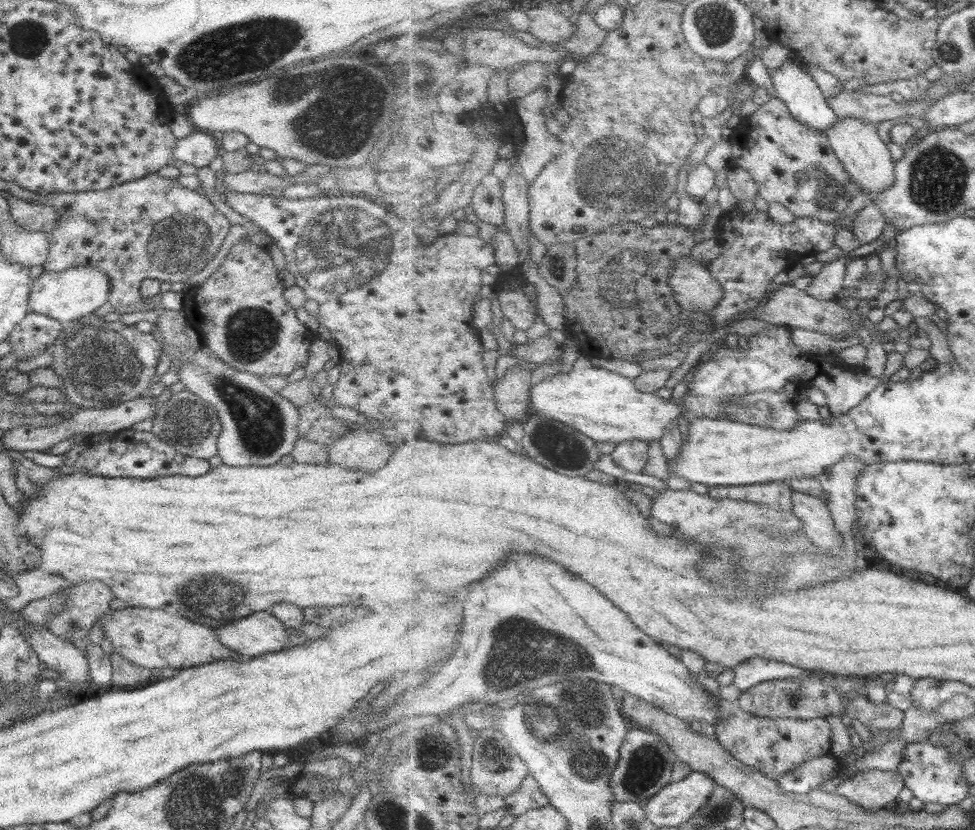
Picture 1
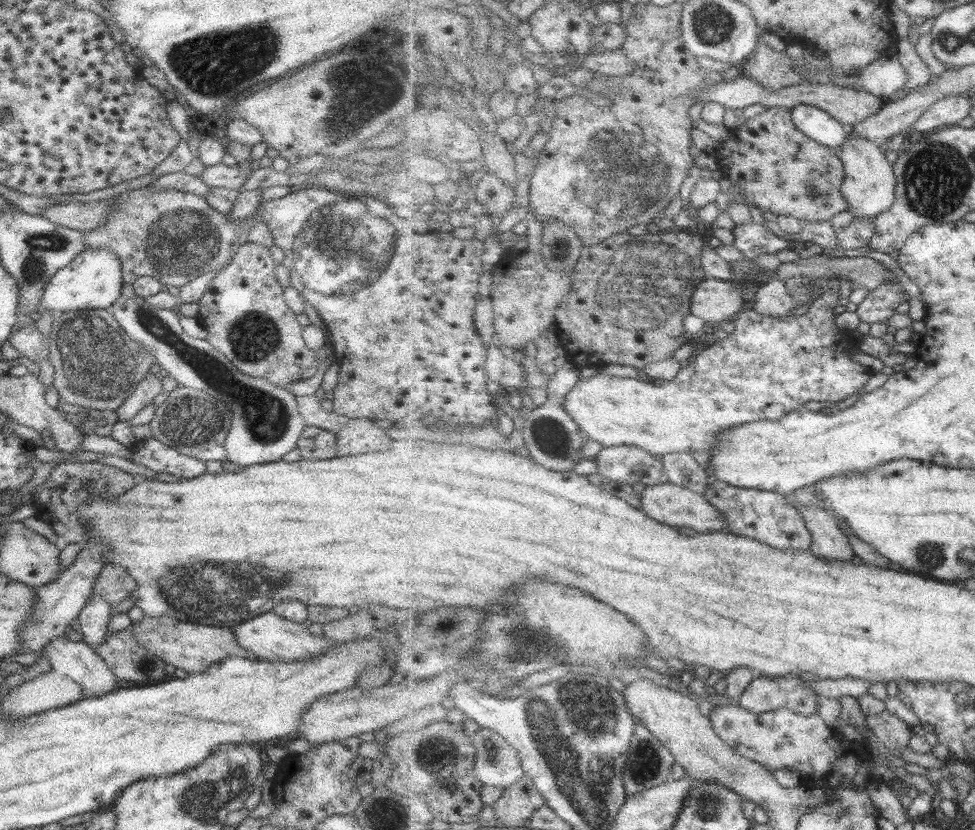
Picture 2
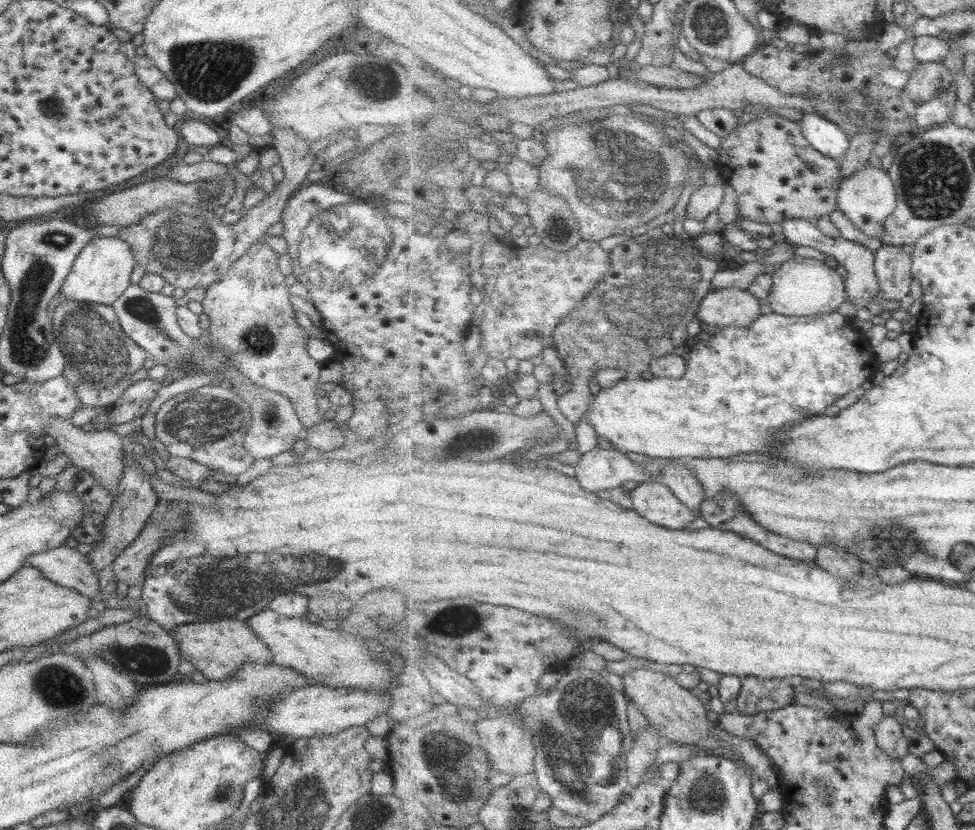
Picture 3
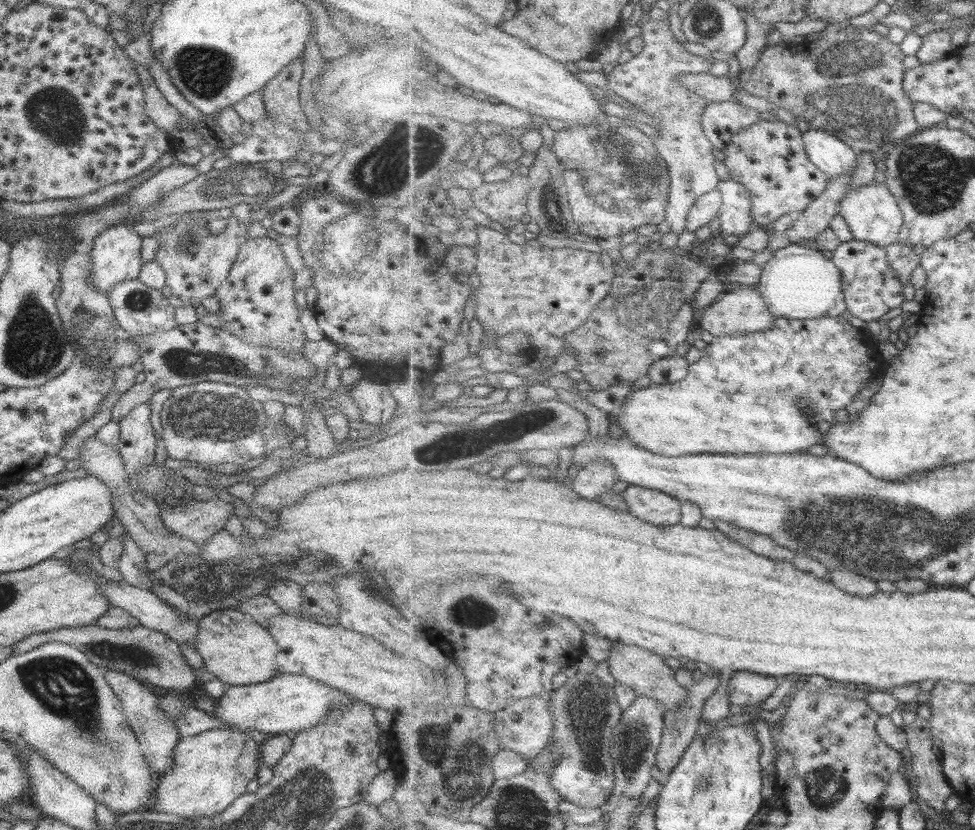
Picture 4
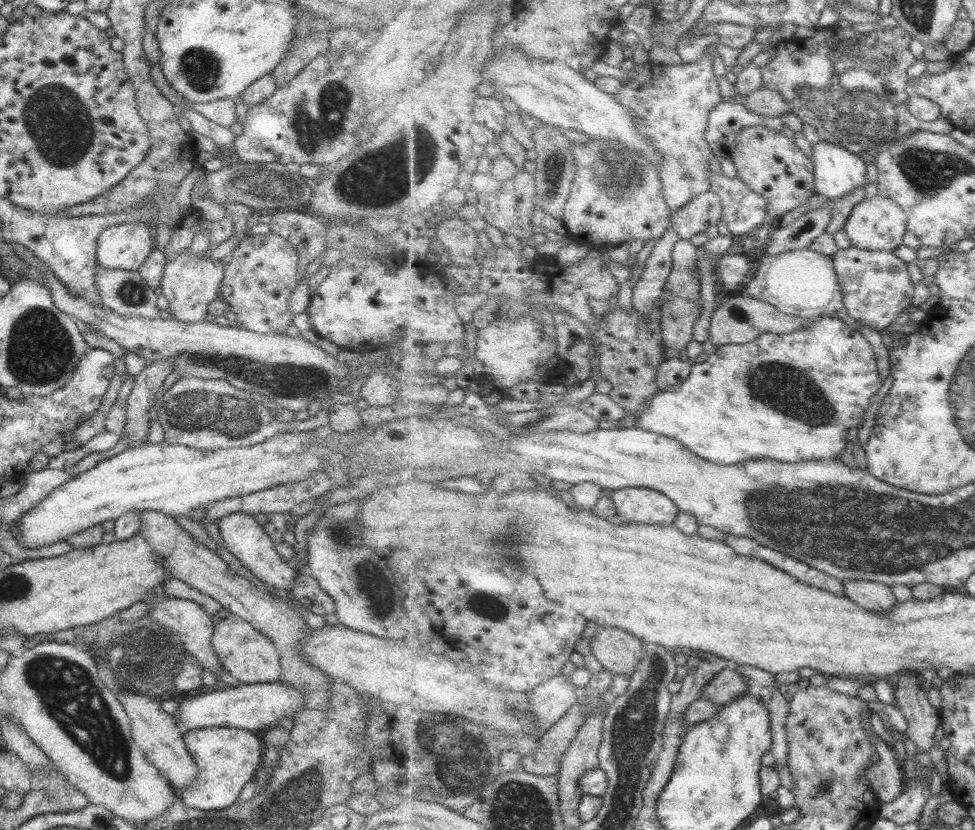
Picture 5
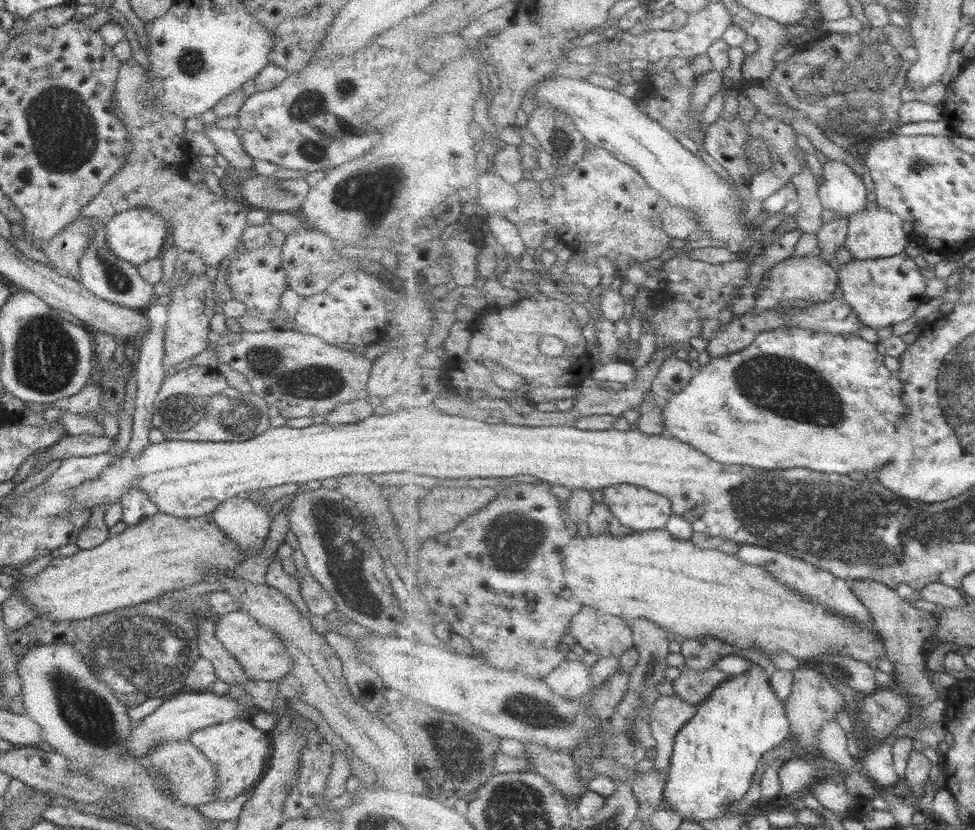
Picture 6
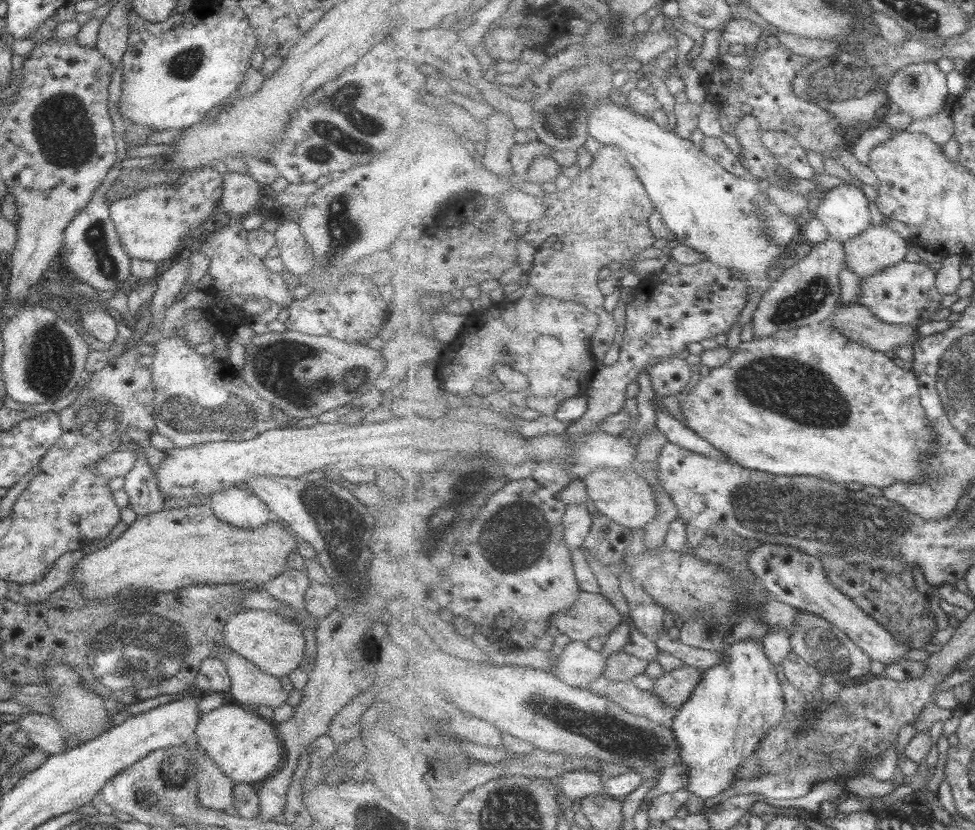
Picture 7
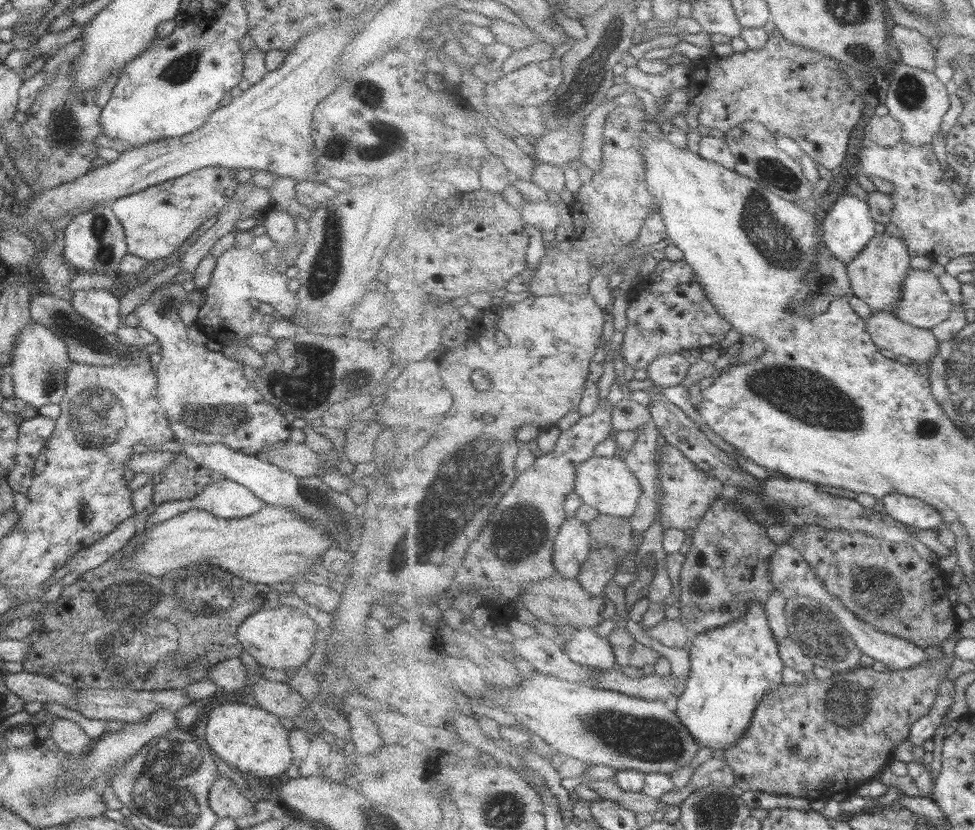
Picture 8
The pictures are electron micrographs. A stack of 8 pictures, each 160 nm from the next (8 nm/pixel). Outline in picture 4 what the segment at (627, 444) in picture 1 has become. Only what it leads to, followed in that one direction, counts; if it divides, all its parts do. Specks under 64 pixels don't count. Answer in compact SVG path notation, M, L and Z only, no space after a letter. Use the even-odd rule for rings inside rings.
M591 462L581 468L570 482L571 488L579 496L587 499L599 499L605 492L610 492L613 484L617 484L619 476L611 462Z

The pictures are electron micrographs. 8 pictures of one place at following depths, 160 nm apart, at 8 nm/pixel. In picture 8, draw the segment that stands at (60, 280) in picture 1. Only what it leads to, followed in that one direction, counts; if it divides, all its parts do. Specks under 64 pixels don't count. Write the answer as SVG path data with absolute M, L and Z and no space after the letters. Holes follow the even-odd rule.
M221 167L197 169L109 203L122 226L127 254L147 262L171 256L198 226L217 215L232 198L239 184L235 172Z

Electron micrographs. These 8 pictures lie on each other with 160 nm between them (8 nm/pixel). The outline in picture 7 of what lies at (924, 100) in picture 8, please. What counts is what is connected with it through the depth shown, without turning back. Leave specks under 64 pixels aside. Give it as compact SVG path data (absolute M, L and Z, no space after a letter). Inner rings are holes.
M936 62L914 63L898 70L889 83L889 96L891 102L899 106L899 110L903 114L909 114L913 118L913 122L925 120L929 116L935 116L945 109L947 95L950 93L948 89L948 78L939 70Z

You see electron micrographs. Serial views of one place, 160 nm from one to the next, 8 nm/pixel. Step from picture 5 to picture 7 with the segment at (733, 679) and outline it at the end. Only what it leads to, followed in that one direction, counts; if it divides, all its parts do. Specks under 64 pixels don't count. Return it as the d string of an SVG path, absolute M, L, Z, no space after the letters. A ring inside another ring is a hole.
M682 665L665 671L661 677L655 679L651 691L660 696L666 706L679 710L692 698L693 691L703 679L702 669Z

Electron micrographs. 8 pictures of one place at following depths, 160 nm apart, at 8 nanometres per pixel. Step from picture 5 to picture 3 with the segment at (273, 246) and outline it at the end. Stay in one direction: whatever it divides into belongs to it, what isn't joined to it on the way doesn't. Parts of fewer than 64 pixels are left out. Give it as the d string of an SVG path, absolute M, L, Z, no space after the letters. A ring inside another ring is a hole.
M262 240L252 244L243 256L231 263L229 271L217 282L211 283L204 290L204 298L200 301L202 312L208 316L209 327L206 328L206 338L213 346L218 346L224 354L230 356L232 366L249 382L259 387L285 395L295 409L297 418L302 424L302 435L310 426L323 420L323 415L317 412L315 387L320 387L317 381L319 366L307 352L307 333L297 325L291 303L289 303L288 283L277 267L278 255Z

